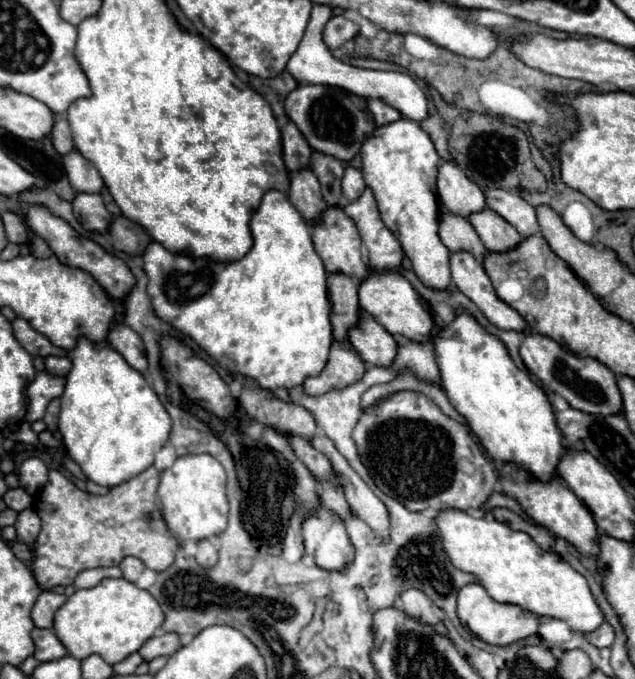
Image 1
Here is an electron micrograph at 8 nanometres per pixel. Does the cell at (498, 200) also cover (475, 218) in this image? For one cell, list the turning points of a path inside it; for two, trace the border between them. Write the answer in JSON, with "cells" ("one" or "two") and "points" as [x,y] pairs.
{"cells":"two","points":[[486,207],[493,209],[497,214],[504,217],[523,238]]}

